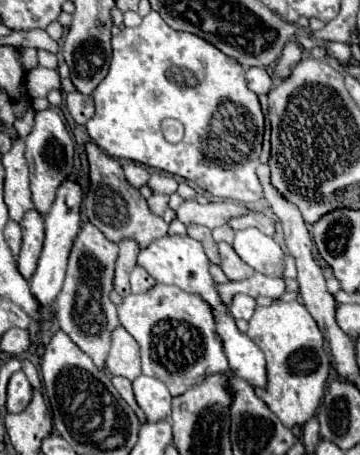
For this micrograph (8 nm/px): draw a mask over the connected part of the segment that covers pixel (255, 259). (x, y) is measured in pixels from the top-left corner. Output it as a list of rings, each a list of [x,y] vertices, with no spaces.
[[[257,228],[237,230],[233,240],[233,250],[255,272],[267,276],[283,274],[283,248],[271,236],[263,234]]]

